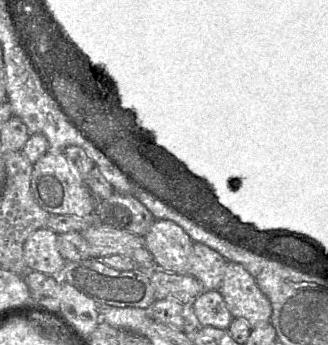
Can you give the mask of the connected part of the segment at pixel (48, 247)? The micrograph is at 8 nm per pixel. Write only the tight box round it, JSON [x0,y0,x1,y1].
[24,228,66,276]

